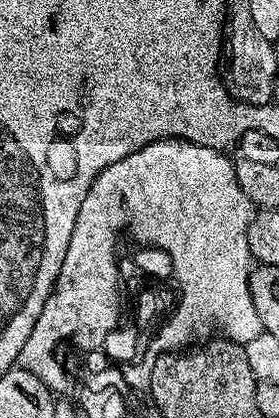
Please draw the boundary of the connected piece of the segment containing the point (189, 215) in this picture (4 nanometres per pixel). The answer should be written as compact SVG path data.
M165 138L159 142L148 144L144 148L140 148L136 152L132 152L132 156L124 156L124 160L116 160L116 164L108 164L108 168L104 168L104 172L100 172L96 177L92 178L92 188L88 188L88 196L84 196L84 204L80 204L80 212L76 216L76 228L72 228L72 240L68 240L68 252L64 254L64 264L60 268L60 276L58 283L55 284L54 290L48 296L48 300L44 304L44 312L40 312L40 320L36 320L36 328L32 328L32 336L28 336L24 348L20 352L17 365L23 370L32 372L32 376L36 376L43 382L47 388L55 395L66 396L70 390L70 374L62 367L62 362L54 353L58 350L61 342L66 342L71 338L78 346L83 346L83 351L90 352L95 349L103 340L102 330L106 330L106 326L110 326L110 322L114 322L114 294L116 287L114 286L114 265L118 257L114 251L114 237L120 232L131 230L138 238L142 238L142 242L147 242L149 246L166 246L166 250L170 250L170 254L174 254L176 264L178 266L178 274L182 274L182 290L186 290L186 298L182 298L182 311L178 312L177 319L168 328L162 330L163 339L170 342L190 342L193 343L194 337L198 340L206 340L215 333L221 332L225 337L232 339L234 342L247 343L256 340L256 336L263 334L262 325L260 324L260 316L256 312L256 304L252 304L252 292L250 291L250 271L252 269L252 255L250 245L248 244L248 236L246 229L250 227L250 219L256 213L256 207L250 202L249 198L241 191L240 184L237 183L236 172L234 171L234 162L220 150L213 150L207 146L203 146L198 140L183 140L181 138Z

